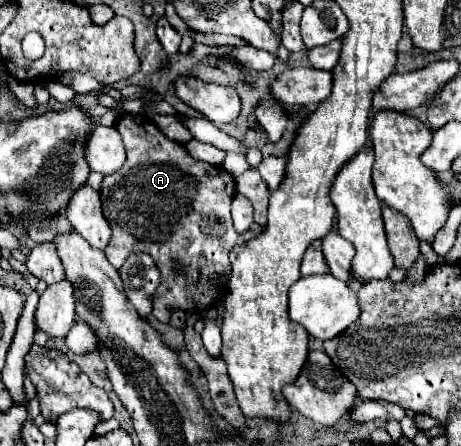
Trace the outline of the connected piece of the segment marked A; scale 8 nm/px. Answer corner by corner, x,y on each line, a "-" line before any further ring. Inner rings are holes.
124,114
116,122
118,132
122,134
128,160
122,166
122,170
110,174
102,182
102,212
106,220
112,226
112,240
106,248
106,258
114,268
120,268
122,262
126,262
130,252
148,252
156,266
162,270
162,284
156,290
156,298
166,296
166,314
154,314
160,322
168,324
174,310
184,312
202,312
206,308
214,308
222,296
226,294
226,280
230,276
230,262
228,252
244,244
250,238
256,238
262,234
262,226
252,226
246,234
236,234
230,218
230,202
236,194
234,178
224,170
222,166
212,166
200,160
194,160
184,144
170,140
166,134
158,130
154,120
144,114
-
174,262
180,262
184,268
184,274
174,274
172,266

